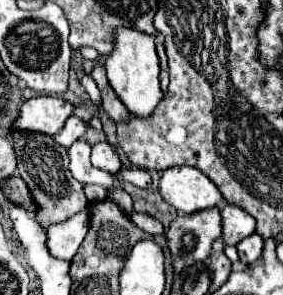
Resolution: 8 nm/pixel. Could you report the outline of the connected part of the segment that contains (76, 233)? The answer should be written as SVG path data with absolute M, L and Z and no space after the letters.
M87 210L79 212L71 220L51 226L47 230L47 248L49 248L51 256L71 262L79 244L85 238L87 230L89 230L89 212Z

